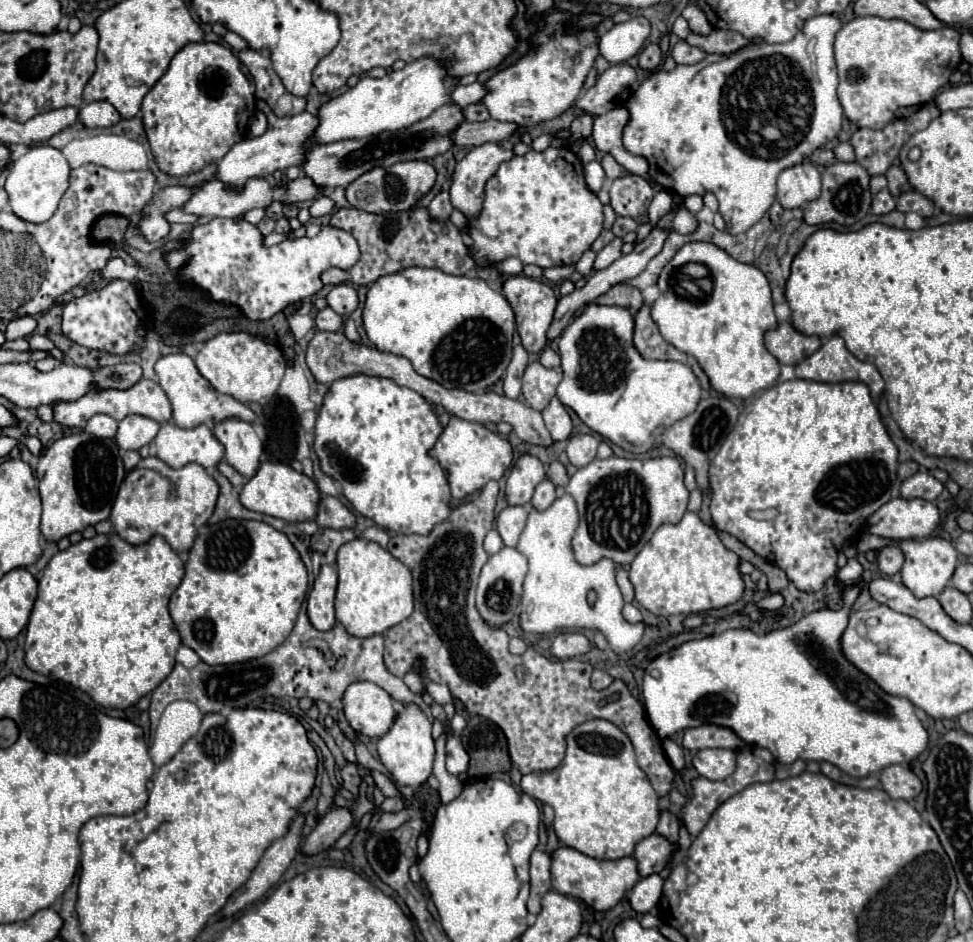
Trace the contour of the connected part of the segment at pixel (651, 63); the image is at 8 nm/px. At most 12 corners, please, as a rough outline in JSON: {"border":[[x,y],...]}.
{"border":[[648,44],[640,52],[640,66],[656,70],[662,64],[658,44]]}

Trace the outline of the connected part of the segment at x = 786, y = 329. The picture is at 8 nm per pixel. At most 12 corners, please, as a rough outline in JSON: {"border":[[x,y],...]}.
{"border":[[792,322],[766,332],[780,364],[798,364],[822,346]]}

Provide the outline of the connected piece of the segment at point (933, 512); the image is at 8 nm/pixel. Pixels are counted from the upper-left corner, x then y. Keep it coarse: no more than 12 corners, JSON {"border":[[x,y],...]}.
{"border":[[892,498],[870,520],[870,534],[926,538],[940,522],[934,502]]}

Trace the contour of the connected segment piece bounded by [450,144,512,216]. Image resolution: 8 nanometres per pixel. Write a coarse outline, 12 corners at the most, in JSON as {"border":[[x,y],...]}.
{"border":[[474,146],[454,168],[452,206],[478,216],[484,184],[512,152]]}

